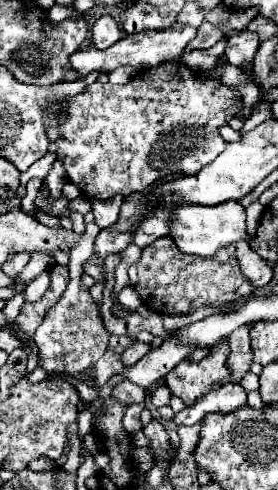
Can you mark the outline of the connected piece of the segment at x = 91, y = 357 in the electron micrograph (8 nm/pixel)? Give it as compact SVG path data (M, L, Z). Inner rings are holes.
M93 221L86 224L84 237L77 247L69 252L69 286L63 292L61 300L47 312L43 324L37 328L33 336L35 344L39 348L39 366L51 374L69 374L75 376L87 368L91 368L107 350L109 344L109 332L105 330L99 308L91 294L81 285L81 275L84 273L82 263L89 259L93 253L94 241L101 231L100 227Z

